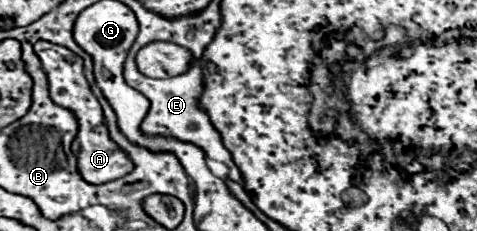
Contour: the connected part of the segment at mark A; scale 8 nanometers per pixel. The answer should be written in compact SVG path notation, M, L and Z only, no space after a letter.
M44 40L34 44L34 52L46 70L52 102L56 106L70 110L78 118L78 134L74 138L72 152L78 158L78 172L82 174L82 178L86 178L86 182L98 186L102 182L112 182L112 180L126 176L134 166L132 166L130 158L108 136L100 102L92 94L92 90L84 78L84 72L82 72L82 58L78 58L74 52L70 52L64 46L56 46L56 44L50 44Z

